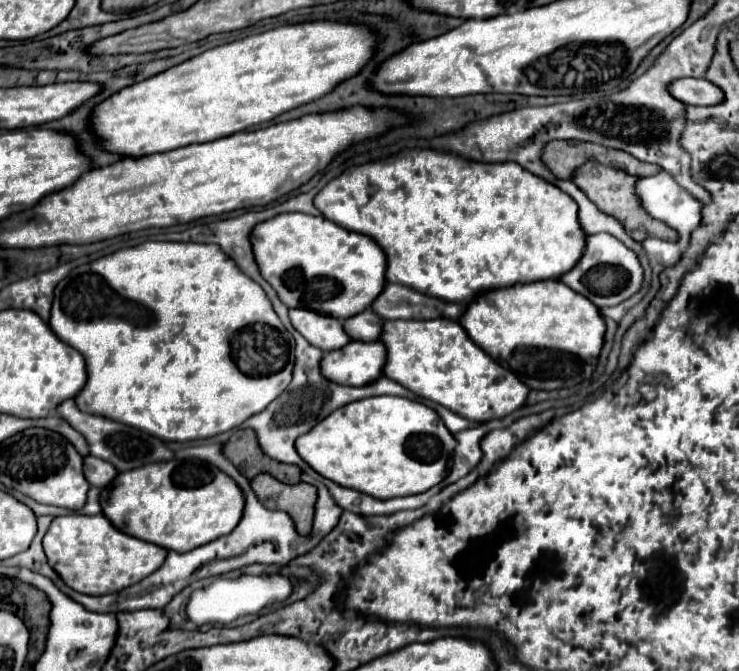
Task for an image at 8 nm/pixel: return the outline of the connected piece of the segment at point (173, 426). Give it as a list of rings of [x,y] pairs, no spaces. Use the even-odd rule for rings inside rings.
[[[143,242],[133,248],[121,248],[109,256],[103,256],[95,262],[83,264],[75,268],[59,286],[55,288],[55,300],[51,308],[51,330],[69,346],[75,346],[87,362],[87,382],[83,390],[75,396],[75,404],[79,410],[87,410],[89,414],[103,414],[103,418],[115,418],[115,422],[123,422],[127,426],[135,426],[163,442],[187,442],[187,440],[203,440],[227,432],[239,424],[243,424],[253,414],[259,414],[273,402],[291,382],[293,362],[293,336],[285,330],[279,316],[275,314],[267,294],[263,288],[251,278],[247,278],[231,258],[227,258],[217,244],[195,244],[195,242]]]

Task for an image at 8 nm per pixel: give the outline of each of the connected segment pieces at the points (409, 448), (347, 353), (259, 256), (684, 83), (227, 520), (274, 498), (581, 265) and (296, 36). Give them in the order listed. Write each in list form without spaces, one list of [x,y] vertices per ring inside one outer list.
[[[373,396],[359,402],[351,402],[319,424],[315,424],[307,434],[299,436],[295,442],[297,454],[323,478],[333,480],[339,486],[371,494],[373,498],[395,498],[421,494],[431,486],[439,484],[451,466],[451,454],[455,448],[453,434],[445,428],[443,420],[425,404],[419,404],[401,396]]]
[[[351,340],[341,350],[323,354],[321,374],[329,382],[347,386],[365,386],[383,374],[385,346],[381,342]]]
[[[301,212],[279,214],[271,220],[259,222],[251,230],[249,240],[261,276],[273,286],[287,308],[309,308],[313,312],[345,320],[371,306],[371,302],[381,294],[385,286],[387,264],[385,254],[377,246],[377,242],[363,234],[349,232],[323,216],[307,216]]]
[[[677,78],[667,86],[667,92],[679,102],[695,106],[713,106],[723,100],[723,92],[703,78]]]
[[[169,460],[169,462],[153,462],[135,470],[127,470],[115,476],[111,486],[103,488],[99,494],[103,516],[117,528],[129,536],[139,540],[163,546],[175,552],[189,552],[197,546],[203,546],[215,538],[229,534],[243,516],[245,498],[239,486],[223,474],[219,468],[201,462],[201,460]]]
[[[259,474],[251,480],[251,488],[257,494],[259,502],[271,510],[287,512],[293,522],[295,530],[301,536],[311,532],[315,502],[317,502],[317,488],[311,484],[283,484],[269,474]]]
[[[593,234],[585,240],[585,250],[579,262],[561,276],[561,282],[567,284],[577,294],[591,300],[597,308],[615,306],[627,298],[631,298],[643,280],[643,268],[635,256],[635,252],[627,250],[623,242],[613,238],[611,234]]]
[[[303,22],[291,26],[279,26],[261,34],[253,34],[229,44],[211,48],[199,56],[193,56],[161,74],[155,74],[143,82],[127,86],[117,94],[97,104],[89,118],[89,128],[97,136],[99,146],[105,152],[121,156],[147,156],[155,152],[167,152],[189,144],[213,142],[235,132],[243,132],[251,126],[271,122],[279,114],[313,102],[329,94],[339,82],[355,76],[373,56],[377,34],[365,26],[351,22]]]

